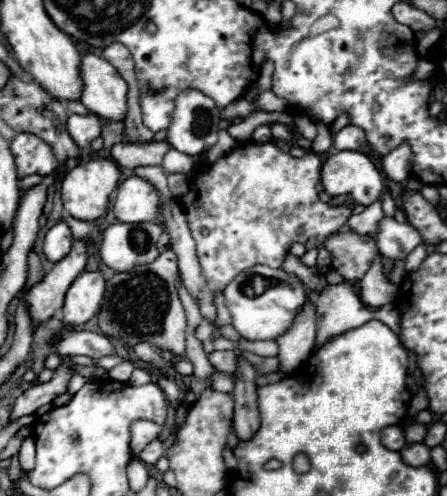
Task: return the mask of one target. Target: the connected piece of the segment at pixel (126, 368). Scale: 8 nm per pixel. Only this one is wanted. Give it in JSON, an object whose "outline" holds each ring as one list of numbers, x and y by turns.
{"outline":[[125,360,125,362,121,362,119,366,115,366,115,368,109,370,109,378,115,378,115,380,119,380,119,382,129,382,131,372,133,372,133,364,131,364,129,360]]}

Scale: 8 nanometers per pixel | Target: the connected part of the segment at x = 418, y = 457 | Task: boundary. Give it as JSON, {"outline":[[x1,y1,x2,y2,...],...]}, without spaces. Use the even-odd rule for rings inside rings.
{"outline":[[409,444,405,446,401,452,401,458,405,460,405,464,413,466,413,468,421,468,421,466,429,466,429,448,425,444]]}

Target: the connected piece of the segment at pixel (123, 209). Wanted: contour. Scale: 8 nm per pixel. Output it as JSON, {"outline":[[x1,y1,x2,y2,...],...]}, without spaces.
{"outline":[[131,176,117,188,113,214,119,222,155,222,159,218,159,202,161,194,149,180]]}

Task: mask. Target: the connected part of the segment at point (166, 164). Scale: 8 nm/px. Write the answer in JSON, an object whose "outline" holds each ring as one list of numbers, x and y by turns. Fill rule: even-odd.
{"outline":[[169,150,165,154,161,166,163,166,165,174,173,174,173,172,185,172,185,174,189,174,193,164,195,164,195,160,191,156,187,156,183,152,177,152,177,150]]}

